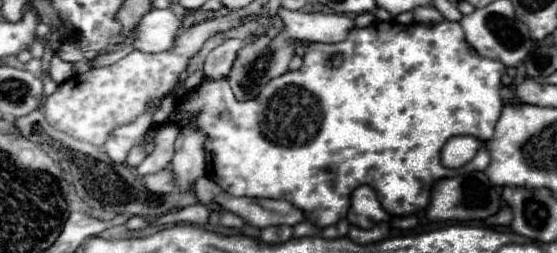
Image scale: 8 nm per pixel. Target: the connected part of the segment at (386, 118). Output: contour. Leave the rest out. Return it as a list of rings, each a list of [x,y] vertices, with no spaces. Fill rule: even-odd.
[[[375,21],[375,25],[359,29],[355,27],[351,31],[351,35],[341,41],[341,43],[309,43],[305,49],[305,57],[303,57],[303,67],[299,71],[287,71],[281,77],[271,79],[265,87],[263,87],[263,99],[259,95],[247,99],[247,101],[239,101],[229,85],[229,75],[221,77],[221,79],[209,79],[205,77],[201,81],[201,85],[193,91],[189,91],[187,95],[177,99],[177,111],[191,115],[193,127],[203,135],[203,151],[207,157],[207,173],[211,173],[209,177],[229,195],[233,197],[265,197],[265,199],[285,199],[293,205],[297,205],[299,209],[303,209],[305,213],[313,213],[313,223],[323,229],[327,225],[337,225],[341,219],[347,217],[349,207],[351,207],[351,193],[353,189],[357,189],[359,185],[371,185],[377,191],[379,201],[383,203],[385,211],[391,217],[405,217],[405,215],[413,215],[423,211],[429,205],[429,193],[431,193],[431,185],[435,179],[441,177],[453,177],[453,173],[471,173],[471,171],[485,171],[485,167],[489,165],[489,153],[487,149],[479,149],[477,155],[463,167],[459,169],[447,169],[441,163],[441,149],[443,145],[455,137],[455,135],[473,135],[477,139],[487,141],[489,137],[493,137],[497,119],[501,117],[501,97],[499,97],[499,89],[501,89],[501,77],[505,73],[505,65],[481,55],[473,55],[467,47],[463,29],[459,23],[451,23],[451,21],[443,21],[439,25],[433,27],[421,27],[417,23],[413,25],[401,25],[397,21]],[[335,55],[343,55],[343,63],[339,67],[331,65],[331,59]]]

